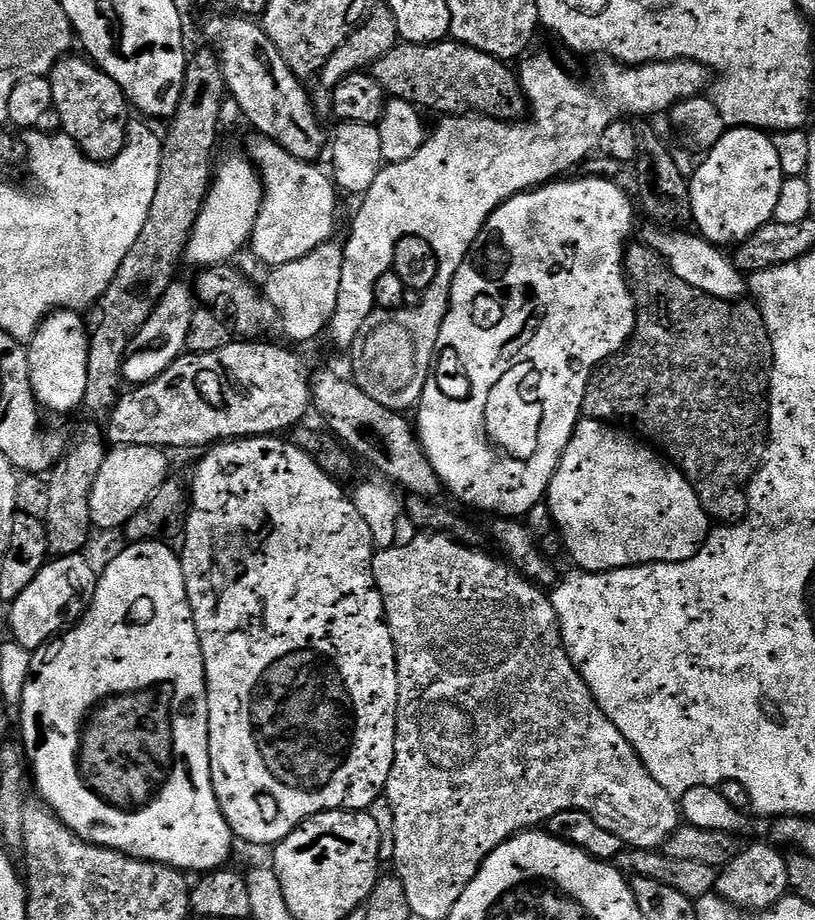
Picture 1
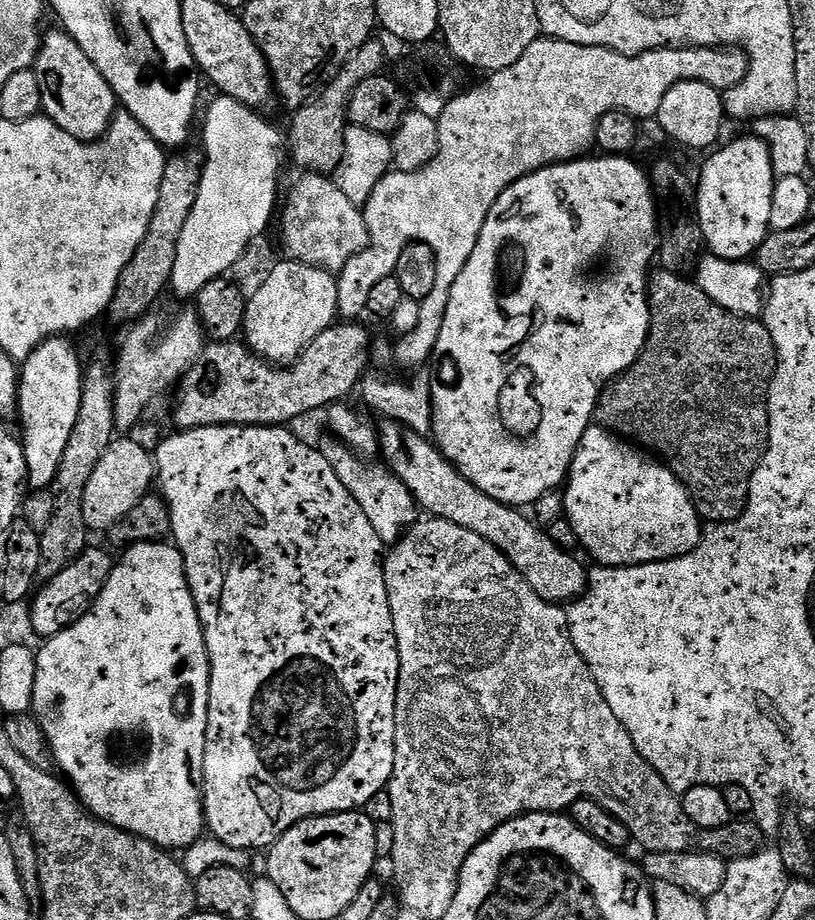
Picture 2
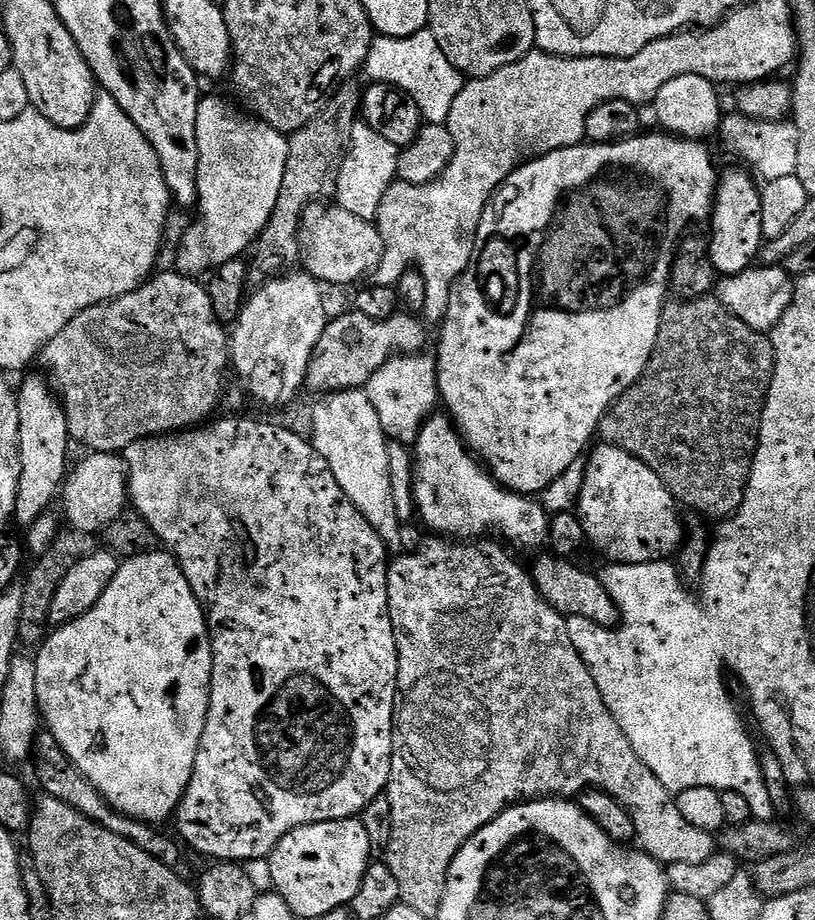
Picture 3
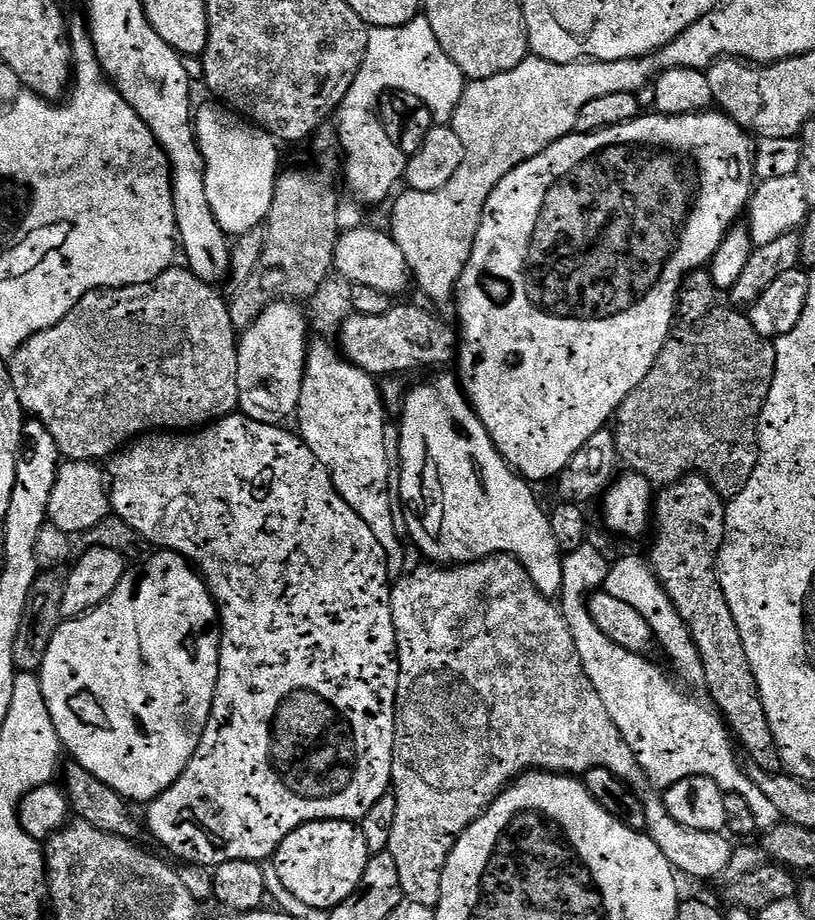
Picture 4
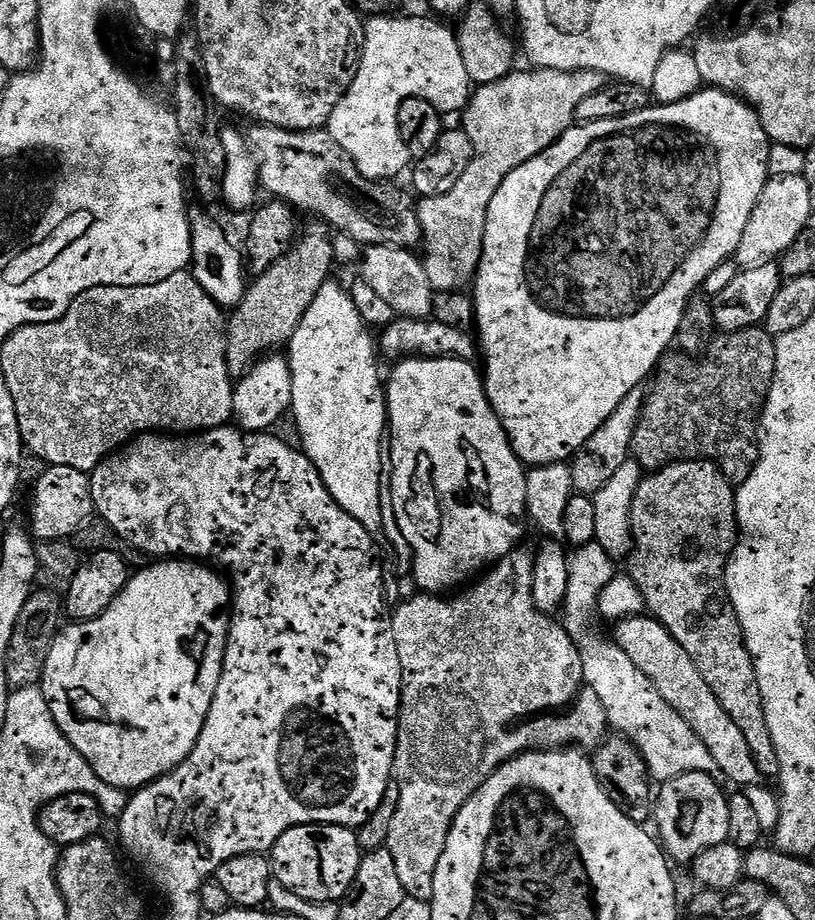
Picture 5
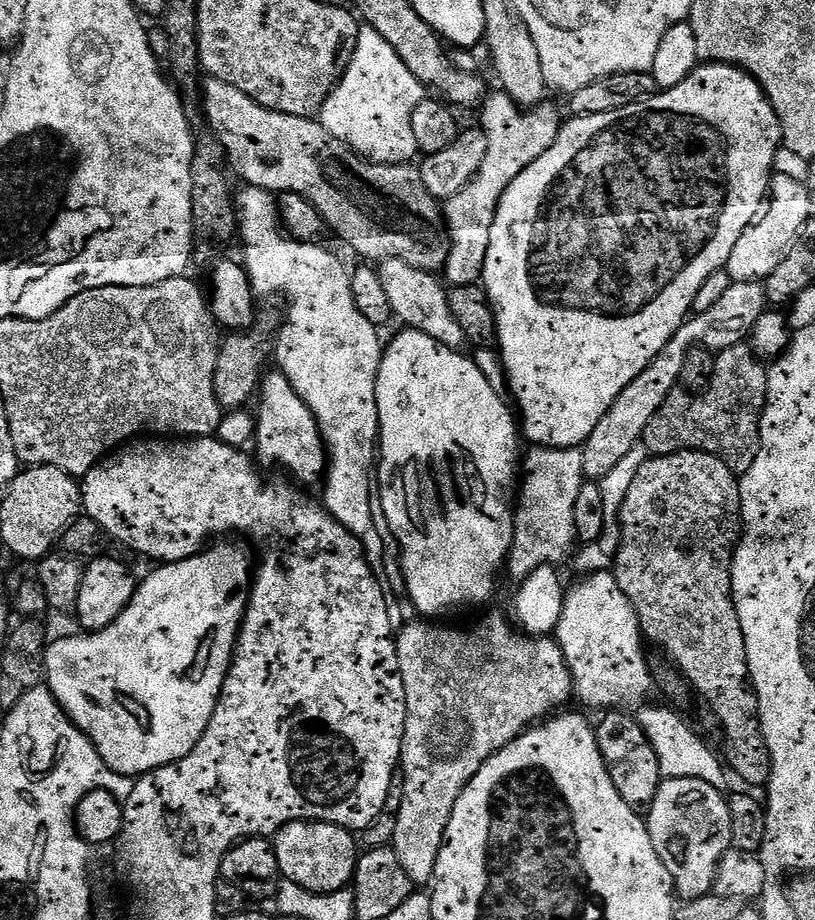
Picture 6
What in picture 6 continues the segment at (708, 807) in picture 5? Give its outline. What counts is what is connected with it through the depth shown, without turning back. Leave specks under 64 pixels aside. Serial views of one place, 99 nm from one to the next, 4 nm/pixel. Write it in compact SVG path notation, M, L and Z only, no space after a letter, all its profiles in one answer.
M694 778L665 779L652 807L647 809L646 823L650 842L670 870L672 887L681 901L702 898L713 891L716 868L732 848L730 810L725 793L713 784Z

